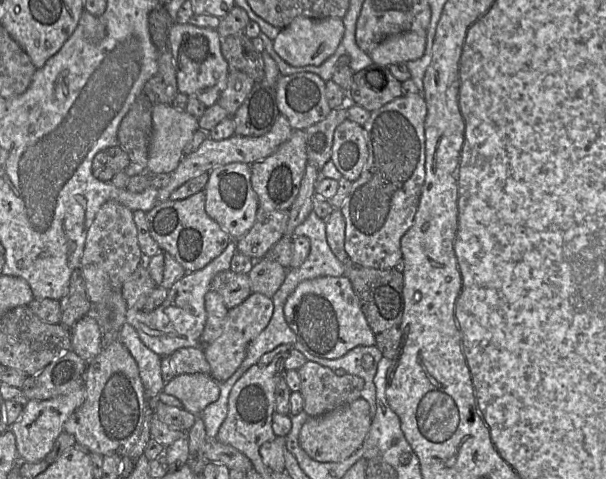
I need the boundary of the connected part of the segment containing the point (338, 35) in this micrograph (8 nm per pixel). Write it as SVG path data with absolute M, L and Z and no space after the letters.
M297 17L287 27L280 30L273 40L276 53L289 65L294 67L320 66L337 50L345 32L342 19L312 19Z

